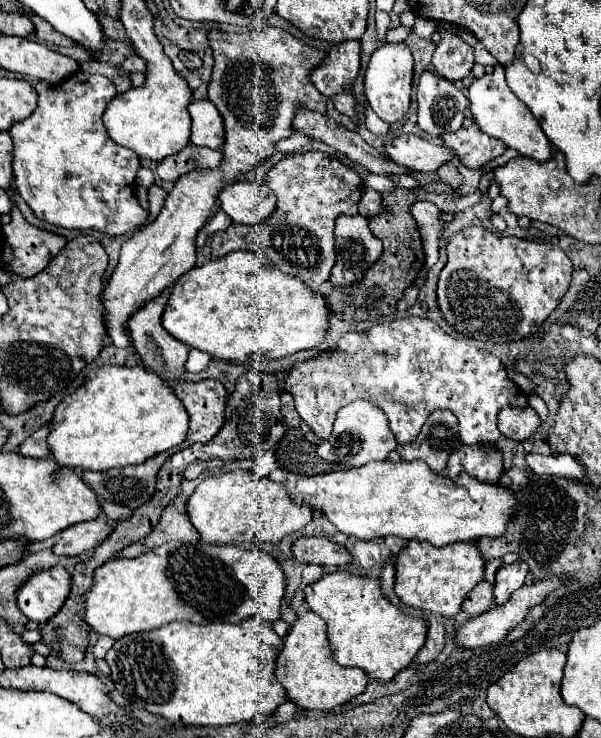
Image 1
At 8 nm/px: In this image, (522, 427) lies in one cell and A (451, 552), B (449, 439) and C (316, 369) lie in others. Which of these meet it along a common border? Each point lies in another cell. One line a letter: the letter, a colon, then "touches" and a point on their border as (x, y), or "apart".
A: apart
B: apart
C: touches (503, 408)

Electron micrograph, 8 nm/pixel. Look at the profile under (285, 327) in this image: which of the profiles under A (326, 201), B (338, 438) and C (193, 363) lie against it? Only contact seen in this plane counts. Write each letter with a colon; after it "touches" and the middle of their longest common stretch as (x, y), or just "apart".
A: touches (272, 264)
B: apart
C: touches (202, 350)

